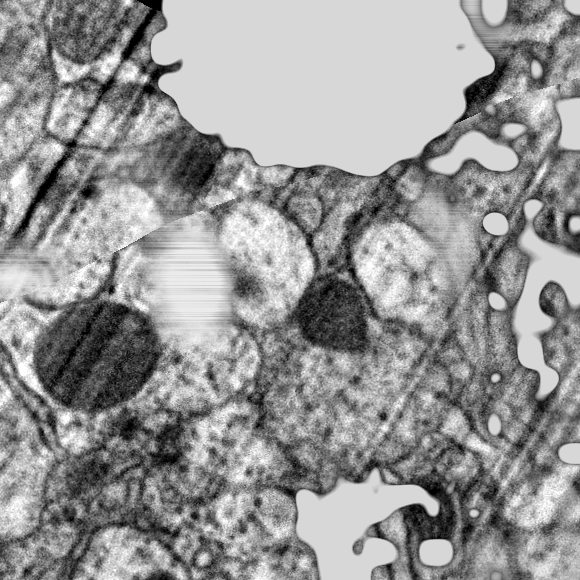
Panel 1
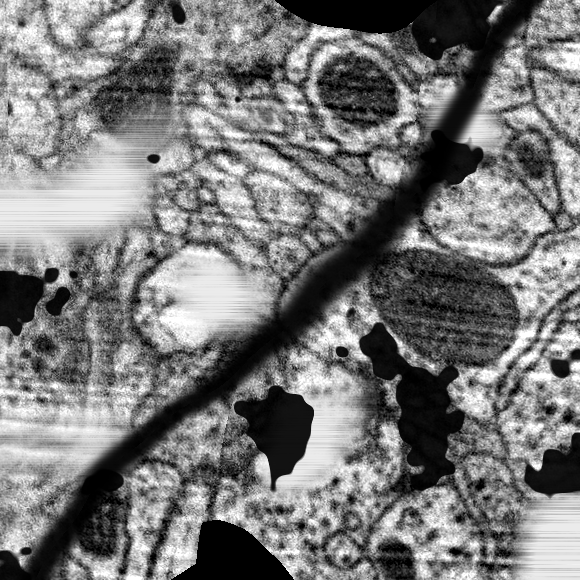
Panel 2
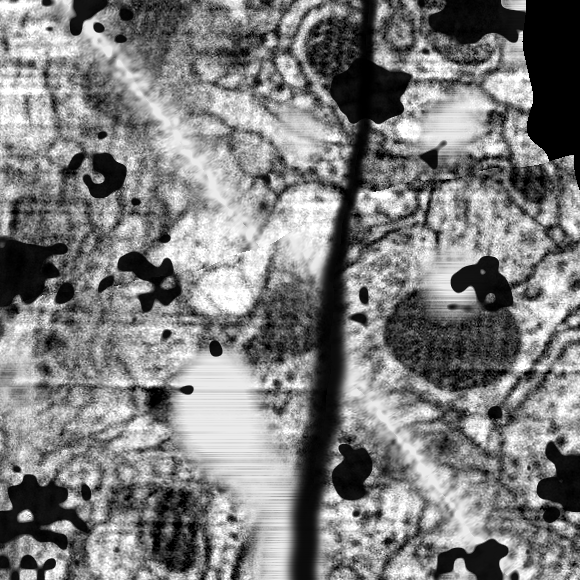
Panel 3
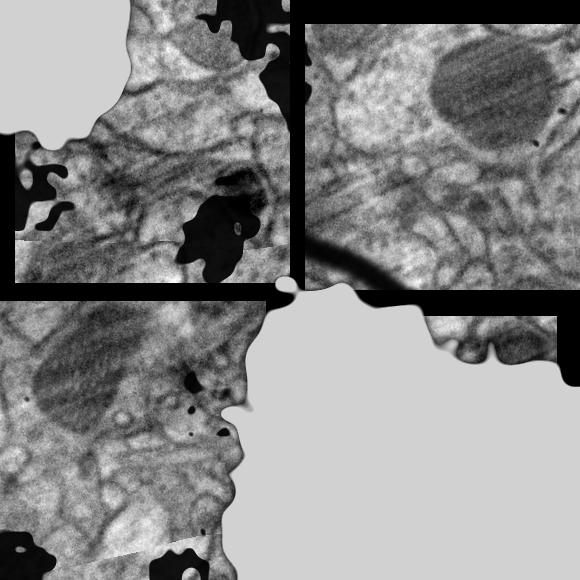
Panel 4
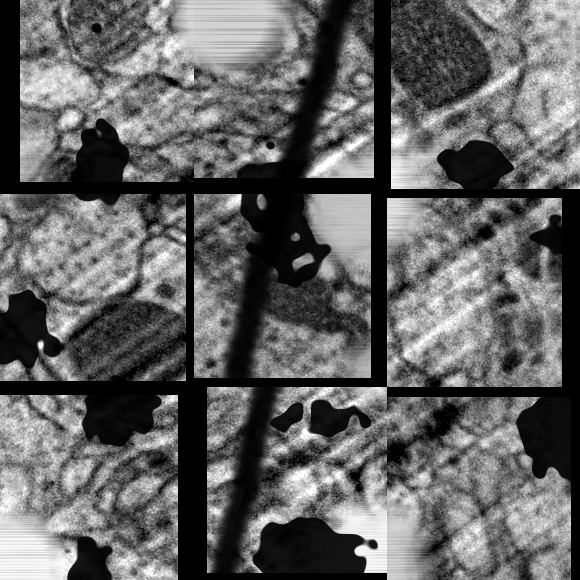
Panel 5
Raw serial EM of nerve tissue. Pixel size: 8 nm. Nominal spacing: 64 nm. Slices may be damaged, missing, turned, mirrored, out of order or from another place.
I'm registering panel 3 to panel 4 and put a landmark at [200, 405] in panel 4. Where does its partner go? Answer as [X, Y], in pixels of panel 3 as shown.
[255, 87]

